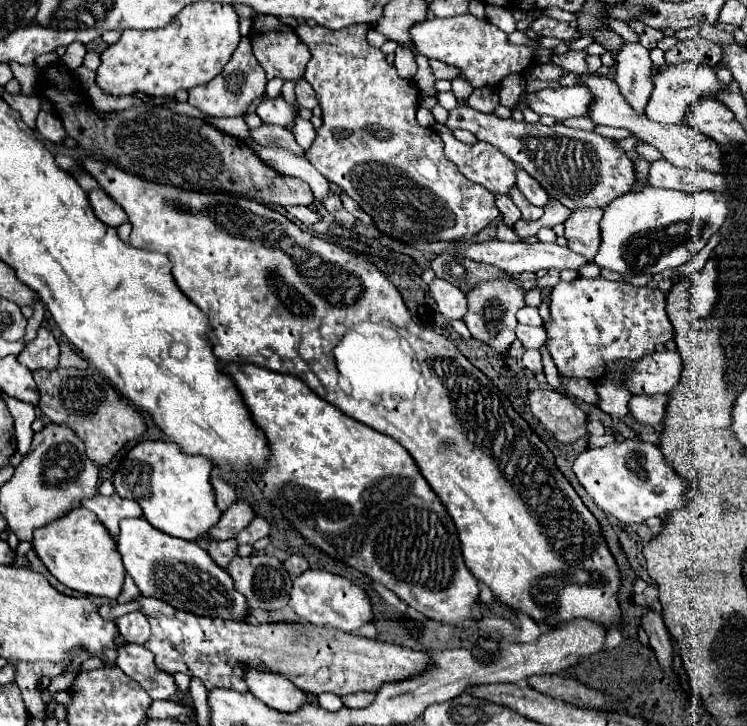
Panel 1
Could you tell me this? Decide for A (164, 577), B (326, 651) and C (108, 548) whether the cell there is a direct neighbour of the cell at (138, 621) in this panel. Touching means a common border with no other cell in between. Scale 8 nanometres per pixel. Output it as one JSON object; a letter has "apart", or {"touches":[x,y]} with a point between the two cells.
{"A":"apart","B":{"touches":[148,625]},"C":"apart"}

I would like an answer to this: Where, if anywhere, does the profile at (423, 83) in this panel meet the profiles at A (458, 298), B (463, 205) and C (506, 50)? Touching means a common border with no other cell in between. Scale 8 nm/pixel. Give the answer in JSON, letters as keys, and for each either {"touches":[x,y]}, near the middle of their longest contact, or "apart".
{"A":"apart","B":{"touches":[416,85]},"C":{"touches":[422,54]}}

